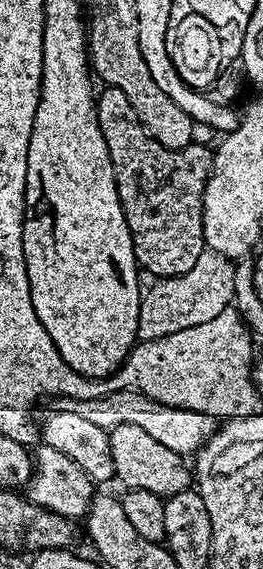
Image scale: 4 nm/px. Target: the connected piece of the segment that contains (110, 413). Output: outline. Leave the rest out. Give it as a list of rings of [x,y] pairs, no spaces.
[[[117,389],[116,392],[84,400],[58,397],[55,398],[54,407],[56,411],[73,412],[77,416],[82,416],[91,424],[104,427],[107,431],[118,426],[140,427],[146,434],[152,435],[152,439],[157,439],[164,447],[180,455],[197,454],[210,440],[216,425],[215,420],[206,413],[196,413],[191,409],[178,409],[171,405],[160,404],[134,389]]]

